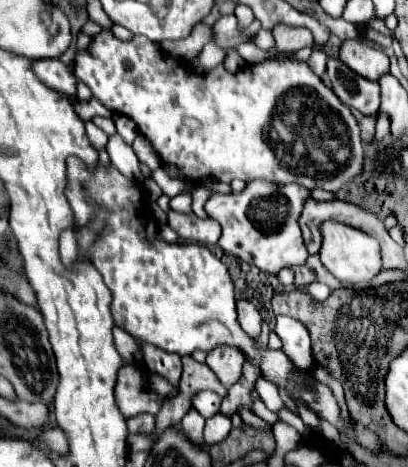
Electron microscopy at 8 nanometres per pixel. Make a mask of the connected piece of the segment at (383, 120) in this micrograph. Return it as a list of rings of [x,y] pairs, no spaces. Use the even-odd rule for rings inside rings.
[[[379,113],[375,125],[374,140],[380,142],[384,137],[390,134],[390,120],[387,114]]]

